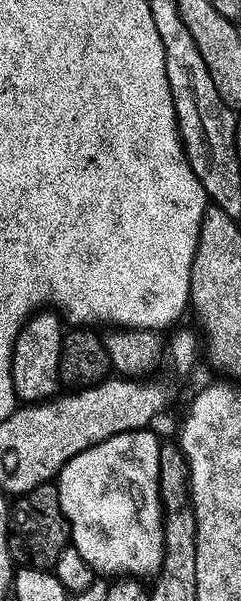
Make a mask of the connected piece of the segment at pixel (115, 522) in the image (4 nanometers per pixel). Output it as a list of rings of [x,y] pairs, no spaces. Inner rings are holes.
[[[151,429],[126,431],[120,435],[109,437],[97,445],[85,449],[81,453],[77,453],[77,457],[70,459],[70,461],[61,468],[57,476],[59,504],[63,510],[63,516],[67,518],[70,542],[77,549],[77,553],[81,553],[81,557],[85,557],[85,561],[89,561],[89,565],[100,576],[144,577],[143,575],[148,575],[148,577],[151,577],[158,572],[160,565],[163,563],[163,505],[159,497],[159,445],[161,439],[160,436],[155,436],[153,432],[154,430]]]

